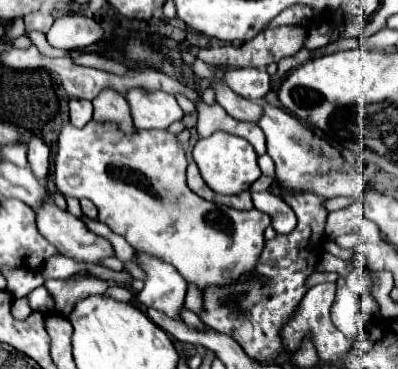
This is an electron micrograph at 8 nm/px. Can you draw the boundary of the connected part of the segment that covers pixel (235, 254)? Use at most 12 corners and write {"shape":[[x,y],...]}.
{"shape":[[64,126],[56,188],[200,292],[252,276],[270,216],[186,186],[168,130]]}

